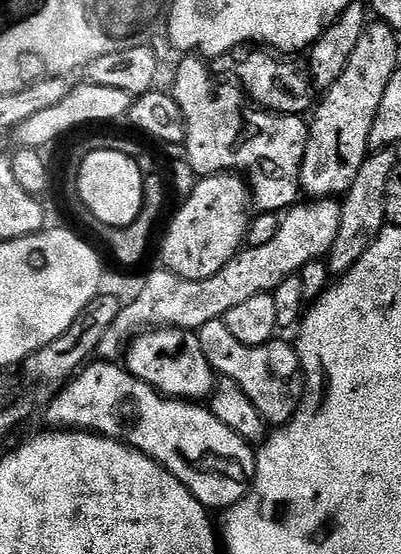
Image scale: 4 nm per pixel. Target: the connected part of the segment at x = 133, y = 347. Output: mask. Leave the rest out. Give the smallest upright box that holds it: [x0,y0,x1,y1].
[125,328,217,402]

